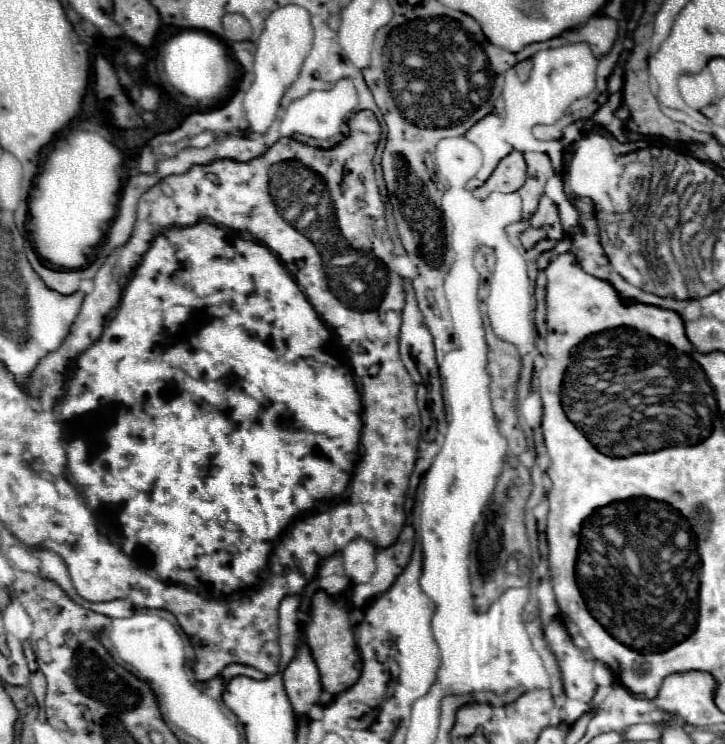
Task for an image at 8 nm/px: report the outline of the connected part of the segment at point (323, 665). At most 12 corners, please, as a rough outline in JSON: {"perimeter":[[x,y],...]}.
{"perimeter":[[324,591],[312,599],[306,643],[324,691],[360,677],[348,611]]}

